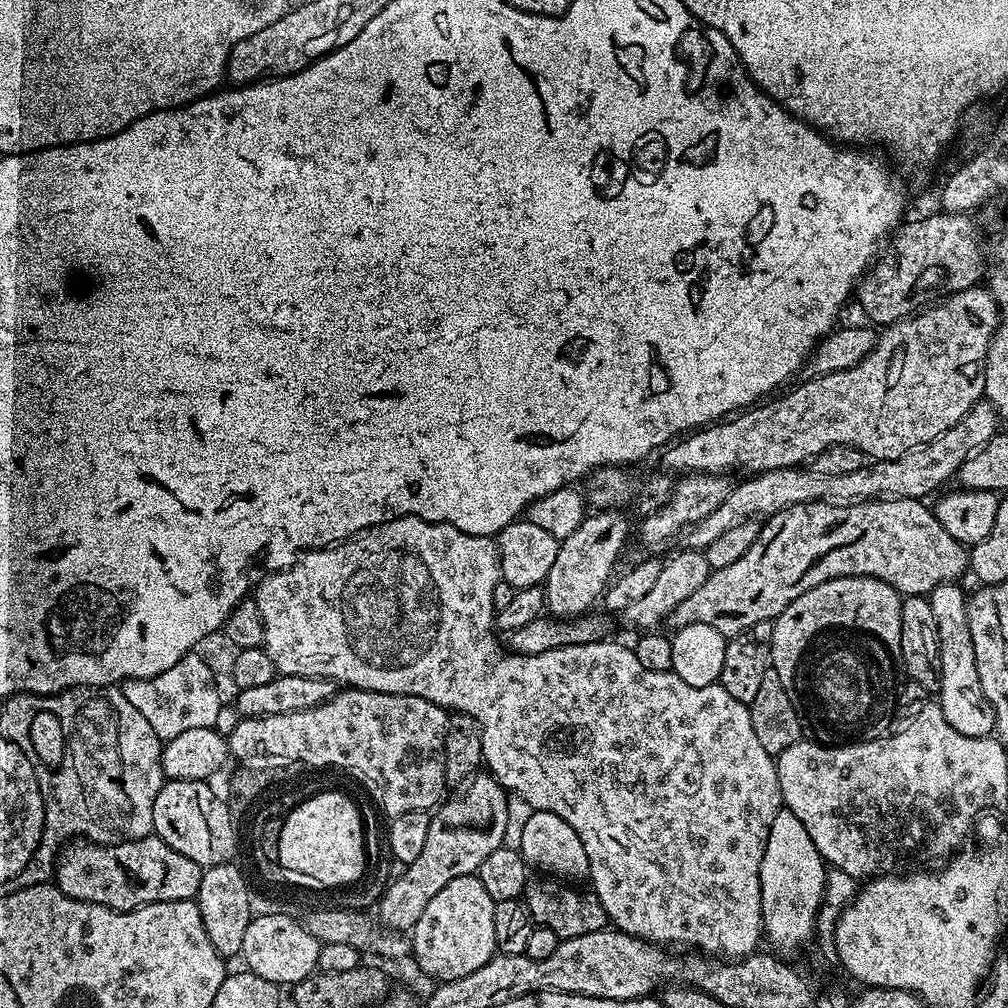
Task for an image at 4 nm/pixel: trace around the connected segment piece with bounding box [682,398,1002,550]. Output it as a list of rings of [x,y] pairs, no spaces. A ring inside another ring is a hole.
[[[981,398],[974,406],[970,406],[968,413],[958,422],[954,422],[954,426],[950,426],[950,430],[946,430],[946,434],[911,448],[896,460],[878,460],[854,473],[841,475],[818,474],[804,466],[751,475],[741,479],[744,481],[740,485],[737,483],[733,487],[732,493],[728,495],[726,502],[722,502],[722,506],[718,506],[718,510],[706,514],[706,518],[702,518],[683,533],[683,547],[706,549],[710,542],[714,542],[714,538],[726,534],[726,530],[730,530],[730,526],[738,526],[738,522],[767,518],[790,506],[809,504],[815,500],[826,500],[830,504],[850,504],[881,498],[924,500],[931,492],[939,493],[945,487],[943,484],[951,476],[953,479],[959,473],[960,467],[996,436],[1001,424],[996,408]]]

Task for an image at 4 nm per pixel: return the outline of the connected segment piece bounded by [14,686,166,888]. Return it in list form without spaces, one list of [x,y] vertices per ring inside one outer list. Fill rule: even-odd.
[[[119,687],[76,688],[74,698],[76,698],[74,706],[84,704],[84,720],[88,720],[88,722],[84,722],[84,728],[90,730],[90,740],[84,730],[84,746],[90,748],[94,744],[96,764],[56,764],[58,768],[54,772],[40,772],[36,775],[44,803],[44,834],[41,836],[40,845],[34,850],[28,865],[16,875],[14,881],[16,888],[29,888],[35,884],[49,883],[54,876],[54,861],[57,859],[58,849],[73,838],[91,838],[96,842],[108,842],[115,838],[117,841],[123,842],[125,840],[141,840],[143,836],[153,835],[154,798],[158,798],[158,790],[166,783],[165,774],[160,769],[162,741],[150,728],[150,723],[146,722],[142,714],[123,696]],[[112,722],[116,722],[118,732],[120,732],[118,746],[120,746],[120,752],[124,758],[122,764],[112,764],[112,752],[108,746],[108,740],[112,740],[110,738]]]

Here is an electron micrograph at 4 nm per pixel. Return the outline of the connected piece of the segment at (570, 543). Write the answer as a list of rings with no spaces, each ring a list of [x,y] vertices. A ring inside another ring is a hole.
[[[615,508],[593,511],[585,515],[582,526],[560,541],[558,558],[550,566],[550,574],[544,579],[544,603],[546,612],[552,618],[571,618],[591,613],[592,608],[603,597],[613,579],[616,559],[628,540],[628,520],[623,511]]]

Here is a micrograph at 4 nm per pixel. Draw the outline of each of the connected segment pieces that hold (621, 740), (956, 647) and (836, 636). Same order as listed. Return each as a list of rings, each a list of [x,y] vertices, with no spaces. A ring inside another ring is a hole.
[[[397,516],[395,520],[387,520],[385,524],[368,528],[349,540],[329,546],[328,556],[309,556],[304,551],[291,567],[269,573],[255,587],[254,599],[263,624],[262,646],[279,675],[322,677],[348,688],[417,696],[434,702],[449,713],[470,714],[470,718],[480,723],[483,763],[495,780],[509,793],[525,799],[533,810],[558,814],[558,818],[574,826],[574,834],[578,834],[578,838],[582,838],[582,846],[586,846],[591,891],[600,899],[609,921],[619,931],[647,938],[653,944],[671,946],[676,950],[695,950],[712,958],[731,961],[751,956],[757,951],[756,943],[762,940],[762,854],[766,850],[766,838],[770,838],[774,814],[778,814],[782,801],[775,759],[766,754],[762,742],[758,742],[758,734],[754,734],[749,705],[730,698],[718,682],[695,688],[673,671],[646,670],[629,645],[628,648],[624,644],[616,644],[613,648],[569,646],[537,656],[508,653],[495,632],[493,598],[494,586],[502,580],[500,556],[496,553],[495,539],[487,536],[471,536],[453,524],[435,524],[417,516]],[[328,556],[336,556],[336,564],[332,564]]]
[[[953,582],[938,586],[928,596],[930,610],[938,621],[940,643],[940,690],[938,707],[946,714],[946,722],[963,736],[992,736],[996,726],[996,715],[982,690],[978,678],[979,669],[974,658],[974,638],[970,638],[968,621],[968,596]]]
[[[817,628],[800,649],[796,664],[792,665],[791,684],[786,686],[786,694],[790,694],[803,719],[816,727],[821,744],[839,746],[879,740],[889,731],[892,715],[898,708],[898,683],[892,661],[894,664],[894,656],[888,647],[874,638],[871,632],[857,632],[851,628]]]

